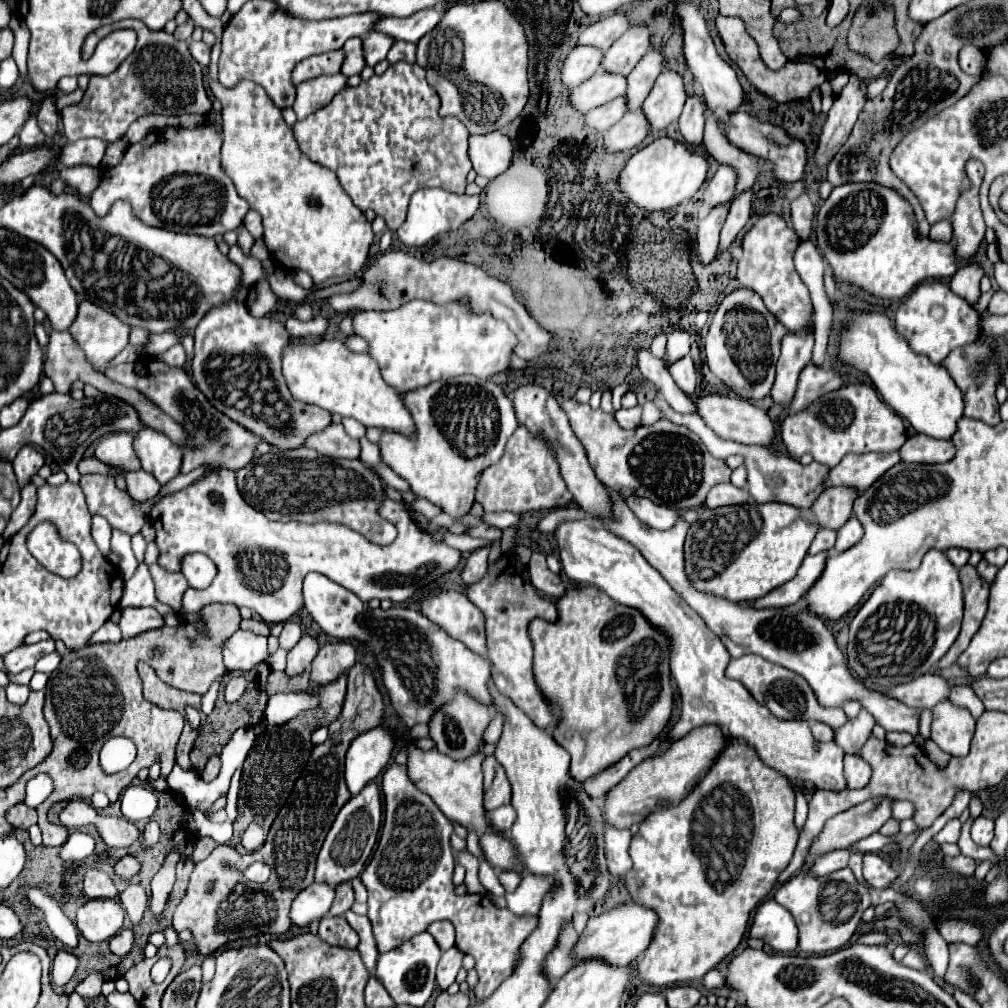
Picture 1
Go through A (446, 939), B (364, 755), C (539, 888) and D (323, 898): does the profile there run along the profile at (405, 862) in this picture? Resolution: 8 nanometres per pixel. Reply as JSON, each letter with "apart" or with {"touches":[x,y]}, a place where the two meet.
{"A":{"touches":[448,922]},"B":{"touches":[384,768]},"C":{"touches":[519,915]},"D":"apart"}

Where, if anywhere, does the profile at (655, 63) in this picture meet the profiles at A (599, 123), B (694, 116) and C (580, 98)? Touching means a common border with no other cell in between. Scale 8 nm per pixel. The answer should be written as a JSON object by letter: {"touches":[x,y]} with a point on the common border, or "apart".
{"A":{"touches":[626,102]},"B":"apart","C":{"touches":[626,85]}}

